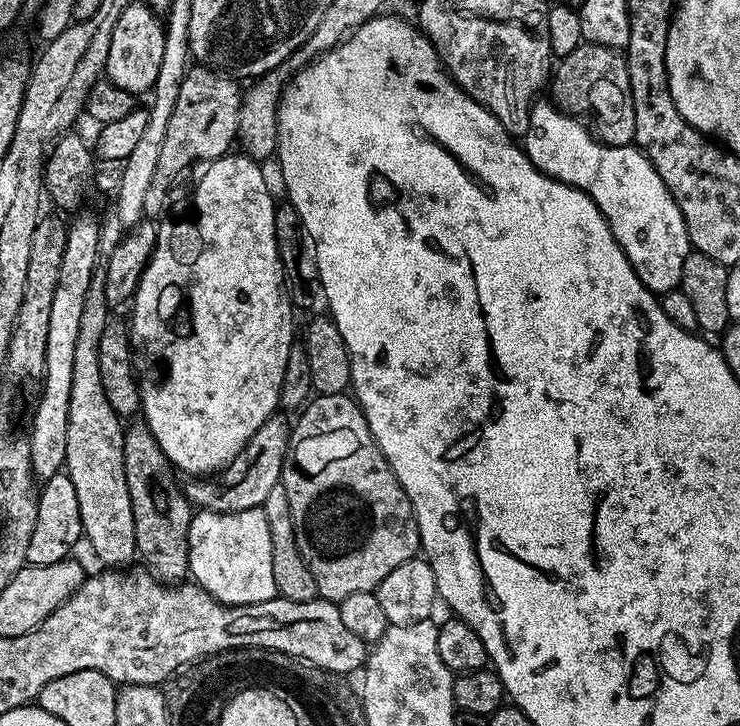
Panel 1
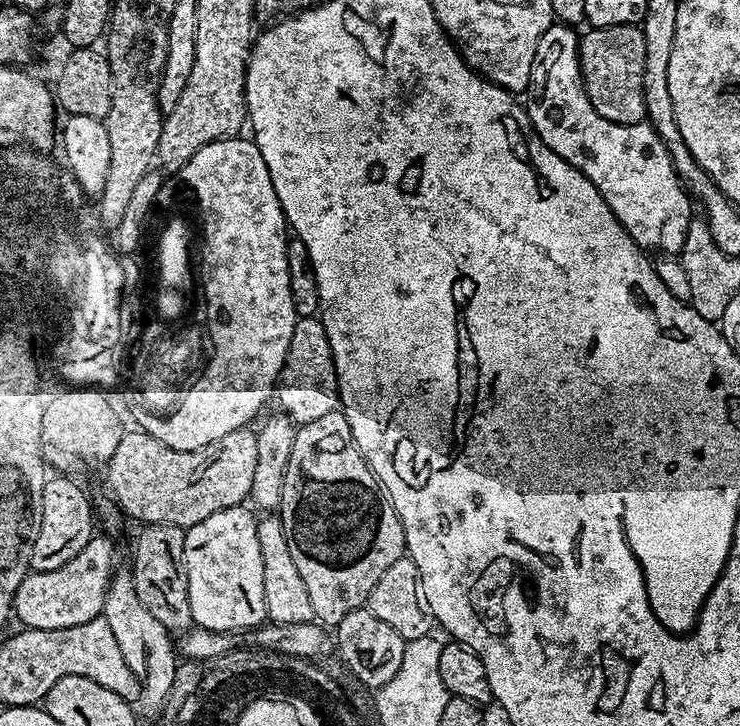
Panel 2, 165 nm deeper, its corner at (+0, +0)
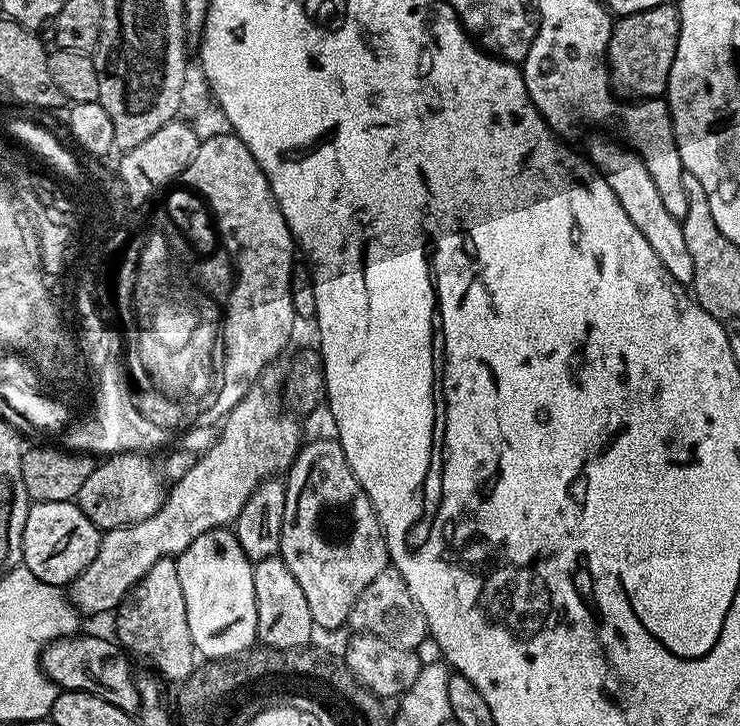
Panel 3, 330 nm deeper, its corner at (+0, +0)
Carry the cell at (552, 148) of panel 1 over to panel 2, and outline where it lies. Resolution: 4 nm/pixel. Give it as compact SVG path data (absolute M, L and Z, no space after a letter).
M554 22L546 34L542 34L530 66L526 111L538 138L542 138L542 142L546 142L546 146L550 146L558 158L570 162L570 166L577 168L595 186L606 206L610 206L620 225L627 230L630 238L634 238L638 247L652 254L679 254L682 242L686 242L686 230L694 219L693 201L677 178L670 154L651 124L610 122L602 118L598 110L594 110L580 73L580 36L575 27Z

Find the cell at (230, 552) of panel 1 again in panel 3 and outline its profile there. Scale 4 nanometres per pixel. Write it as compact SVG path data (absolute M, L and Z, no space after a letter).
M215 528L206 534L198 534L198 538L194 538L194 542L190 542L190 546L175 557L175 562L178 578L182 582L182 594L186 597L186 622L190 626L190 638L197 653L210 660L239 657L247 653L257 643L258 606L254 602L253 561L242 550L235 531Z

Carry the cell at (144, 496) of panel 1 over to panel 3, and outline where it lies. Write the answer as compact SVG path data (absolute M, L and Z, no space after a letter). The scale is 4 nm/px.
M167 556L150 566L148 573L128 591L120 607L115 609L115 616L115 639L133 657L136 655L149 660L165 681L183 682L197 667L198 653L186 622L186 597L182 594L182 582L178 578L178 566L173 557Z

